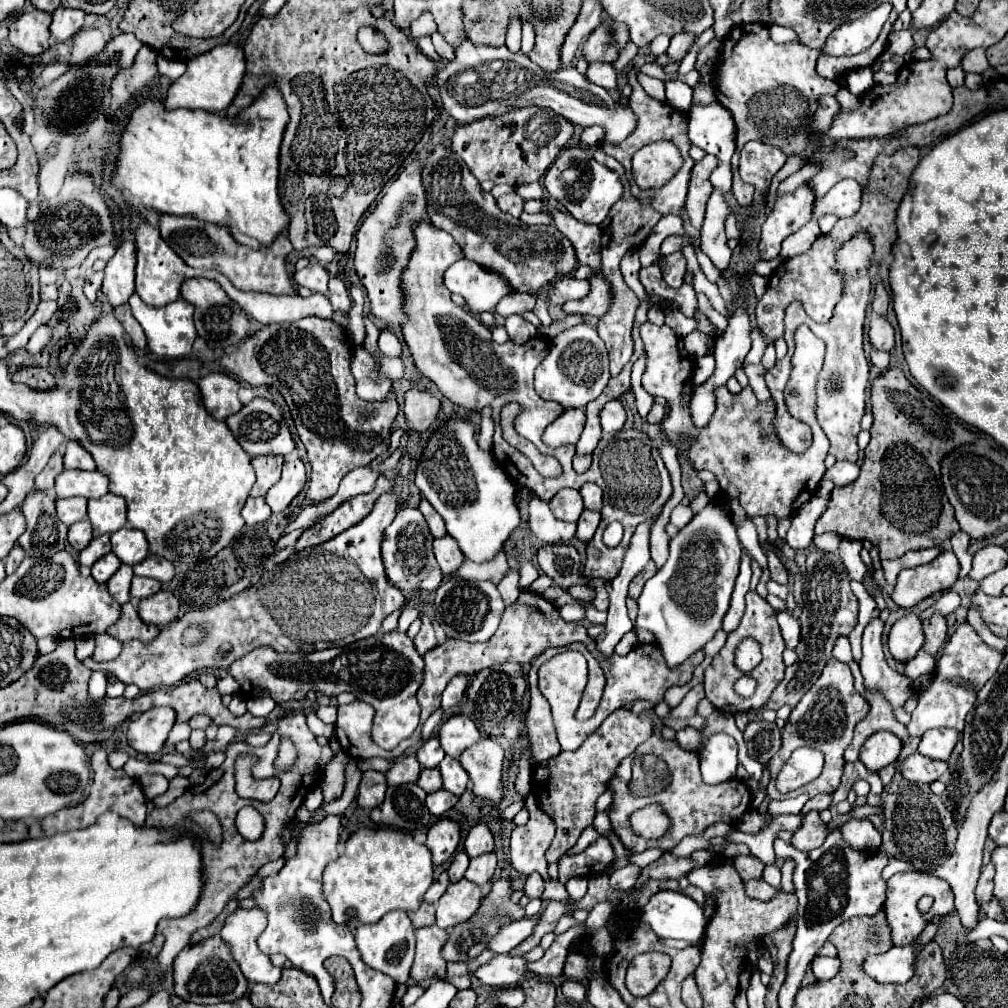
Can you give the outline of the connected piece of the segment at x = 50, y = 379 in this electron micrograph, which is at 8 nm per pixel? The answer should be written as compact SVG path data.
M23 368L13 374L13 382L27 384L33 390L53 390L55 388L55 376L49 374L43 368Z

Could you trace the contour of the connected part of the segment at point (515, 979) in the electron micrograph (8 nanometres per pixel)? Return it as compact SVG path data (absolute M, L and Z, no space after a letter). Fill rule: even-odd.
M499 954L489 964L479 966L475 970L475 976L489 986L497 988L515 988L525 978L527 972L527 960L521 956L511 954Z

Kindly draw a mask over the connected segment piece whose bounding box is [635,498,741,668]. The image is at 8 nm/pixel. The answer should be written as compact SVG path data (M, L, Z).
M711 498L709 504L679 530L679 534L671 540L669 560L645 582L639 596L635 628L649 630L657 636L657 644L671 668L679 666L703 648L721 628L735 578L739 574L741 542L737 528L729 518L729 506L719 500L721 498Z

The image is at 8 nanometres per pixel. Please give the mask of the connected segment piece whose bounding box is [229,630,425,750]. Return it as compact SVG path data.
M395 630L389 634L375 634L343 648L327 648L309 654L279 654L273 648L255 648L243 658L235 660L229 672L237 678L245 696L251 696L257 690L259 696L267 694L277 704L301 700L309 690L327 696L353 692L359 696L359 700L377 710L373 722L373 742L385 750L391 750L409 738L419 725L421 707L417 704L416 694L423 682L423 666L425 662L417 654L413 640Z

